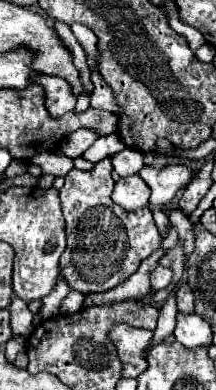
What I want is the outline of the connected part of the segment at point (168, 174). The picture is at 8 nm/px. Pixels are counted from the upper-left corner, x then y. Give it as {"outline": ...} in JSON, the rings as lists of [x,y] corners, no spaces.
{"outline":[[[173,164],[173,166],[167,166],[167,168],[163,168],[163,170],[143,166],[143,168],[139,170],[139,176],[141,176],[141,178],[145,180],[145,184],[151,188],[153,218],[161,237],[164,239],[171,225],[167,216],[161,212],[161,206],[163,206],[163,204],[169,204],[169,202],[175,198],[175,194],[177,194],[183,186],[187,186],[187,184],[191,182],[191,178],[193,178],[195,174],[193,174],[187,166],[183,166],[183,164]]]}

